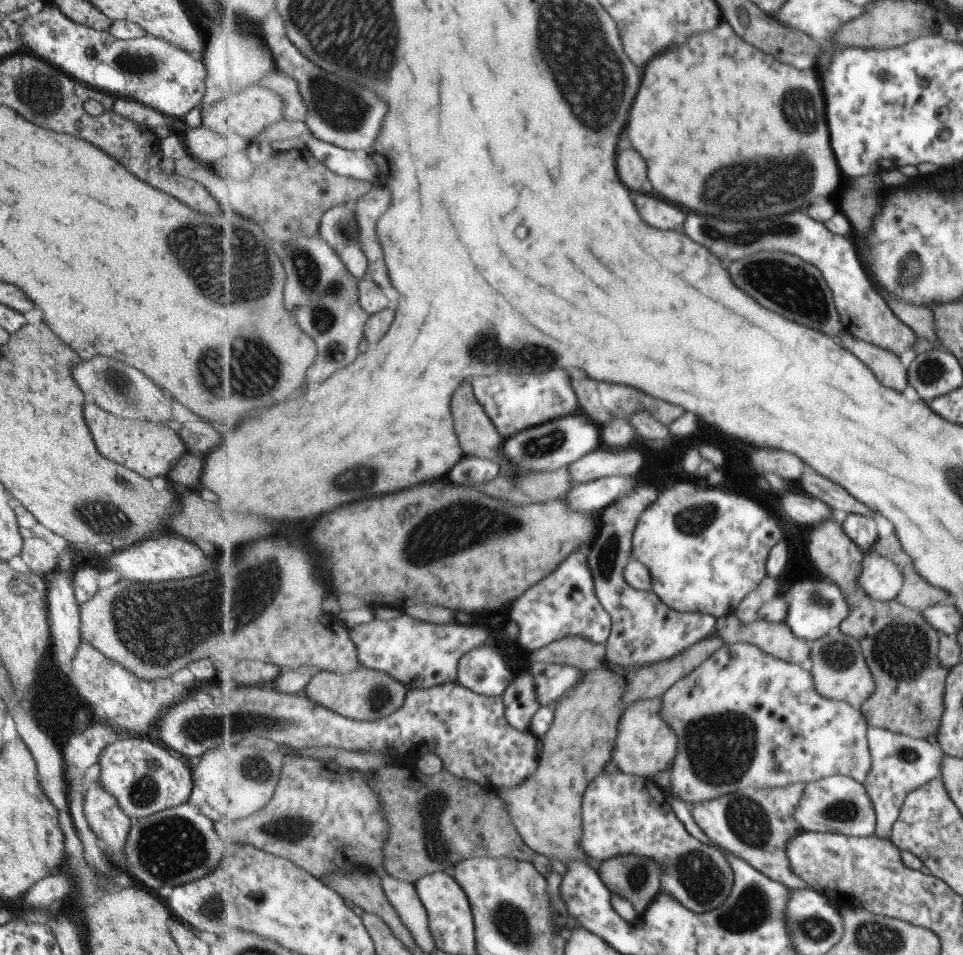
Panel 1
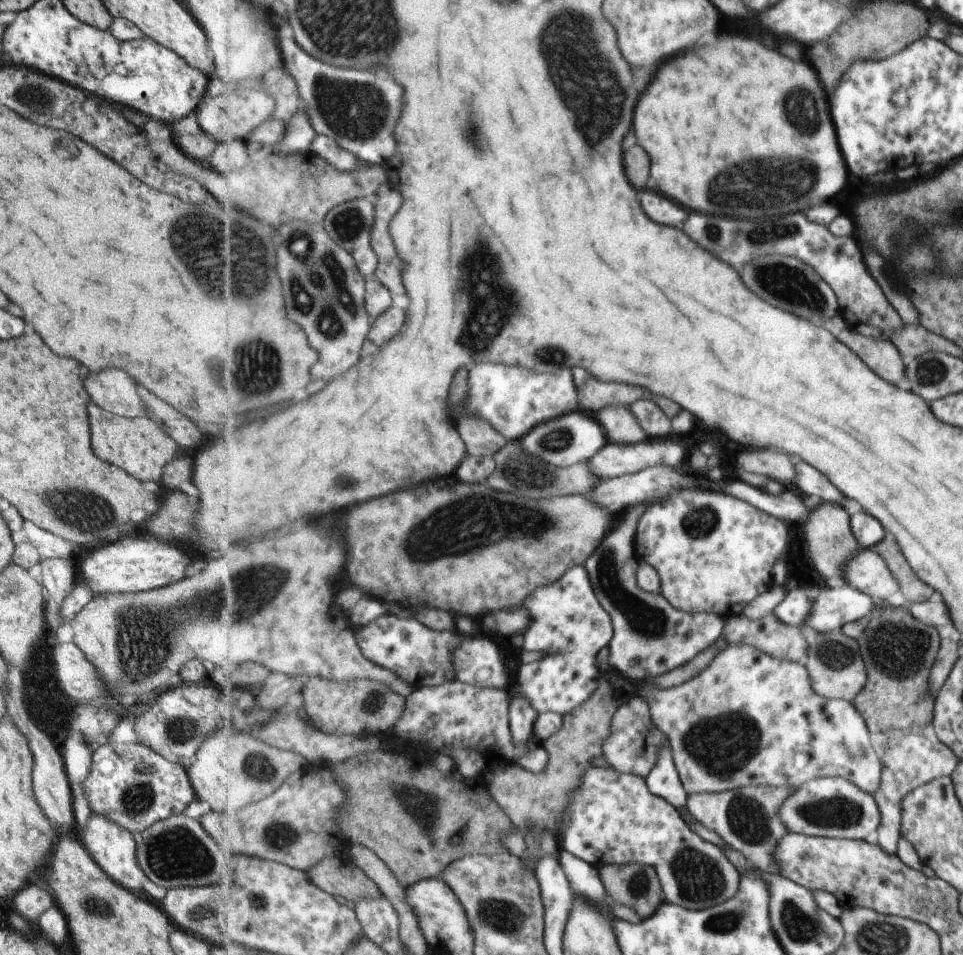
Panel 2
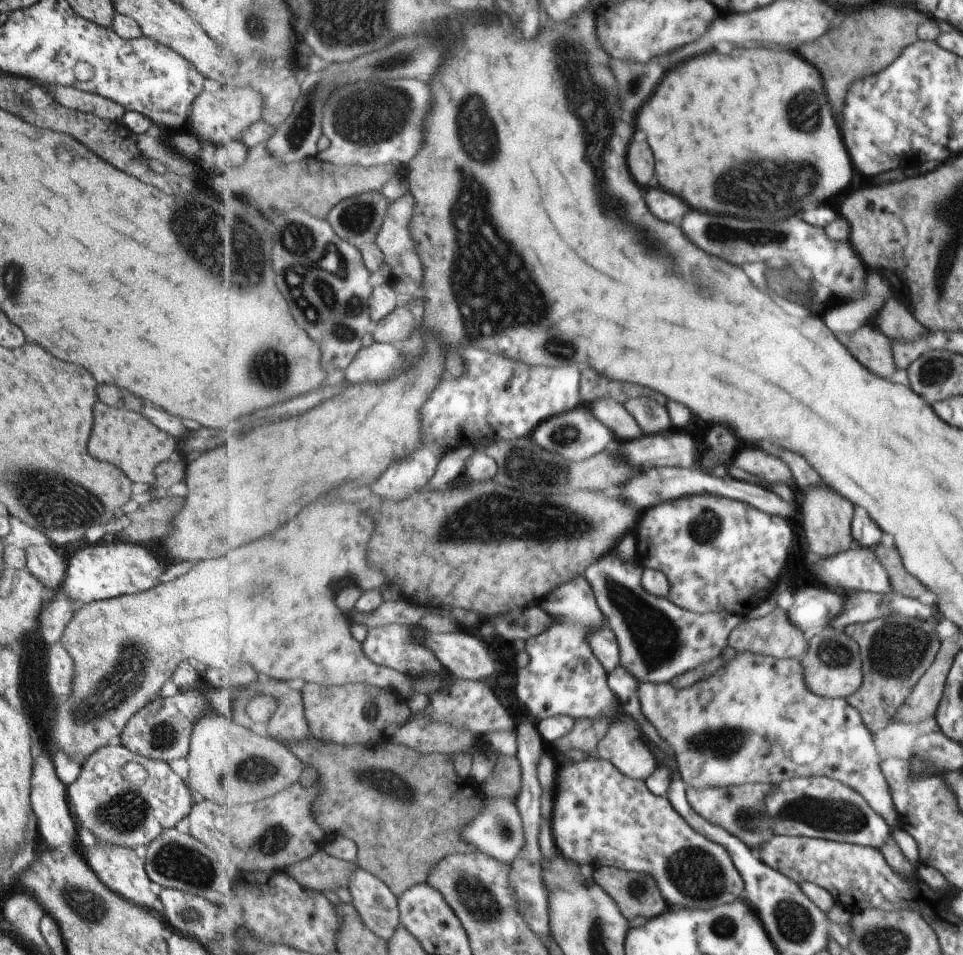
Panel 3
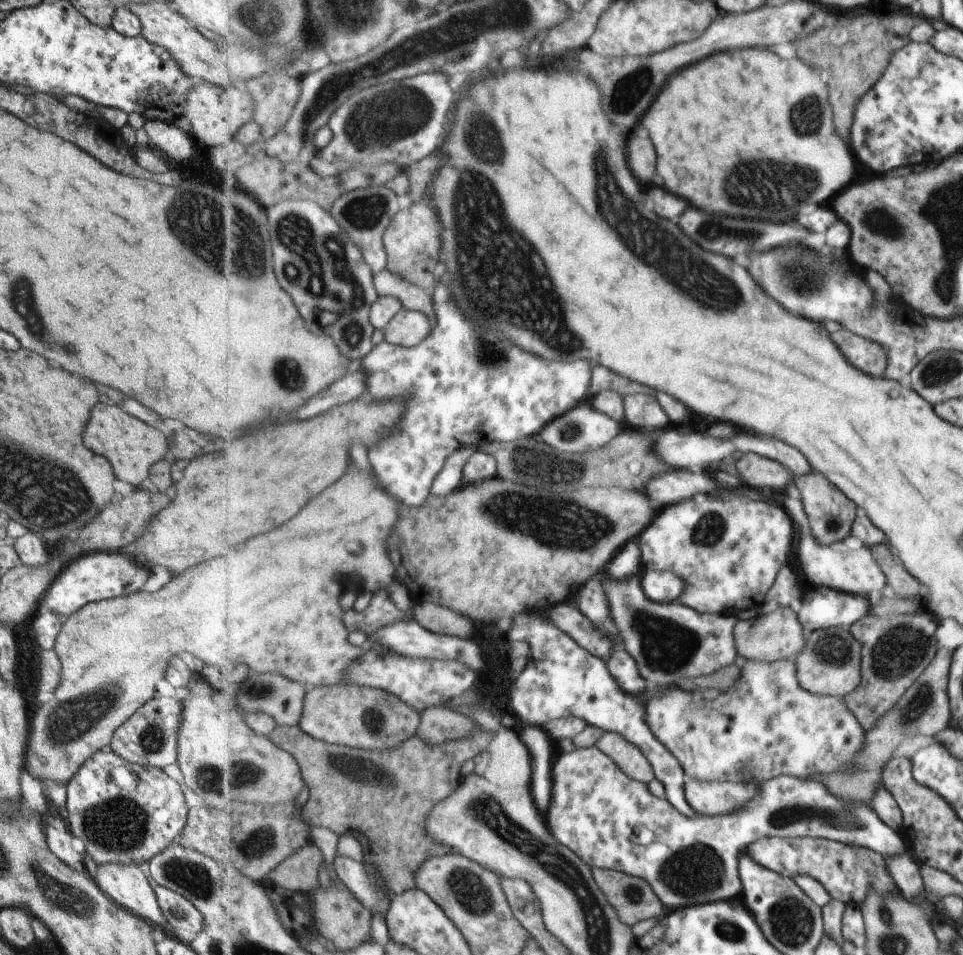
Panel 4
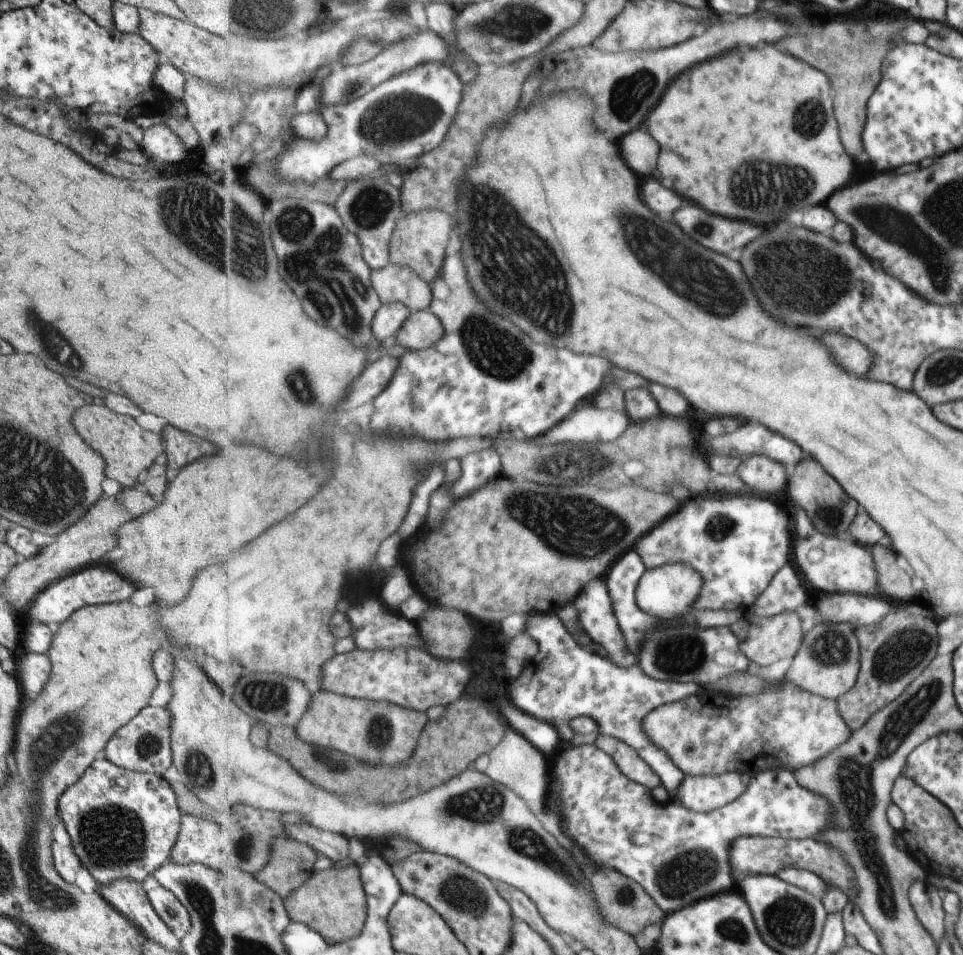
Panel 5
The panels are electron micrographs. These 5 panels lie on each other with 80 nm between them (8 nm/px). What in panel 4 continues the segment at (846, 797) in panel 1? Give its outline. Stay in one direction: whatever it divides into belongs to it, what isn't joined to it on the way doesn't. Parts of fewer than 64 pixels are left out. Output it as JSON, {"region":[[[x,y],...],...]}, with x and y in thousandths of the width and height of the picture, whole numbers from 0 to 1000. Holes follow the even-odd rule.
{"region":[[[621,781],[585,790],[576,800],[573,815],[576,815],[576,827],[572,831],[574,840],[570,842],[568,864],[575,876],[615,909],[647,912],[672,921],[694,954],[768,941],[772,926],[767,919],[767,896],[777,885],[794,876],[845,876],[879,884],[890,882],[894,886],[907,888],[921,899],[940,891],[937,877],[913,857],[904,843],[866,830],[854,815],[809,813],[788,820],[789,831],[773,843],[772,847],[749,854],[724,852],[724,857],[715,857],[713,852],[702,848],[692,835],[678,834],[672,820],[649,810]]]}

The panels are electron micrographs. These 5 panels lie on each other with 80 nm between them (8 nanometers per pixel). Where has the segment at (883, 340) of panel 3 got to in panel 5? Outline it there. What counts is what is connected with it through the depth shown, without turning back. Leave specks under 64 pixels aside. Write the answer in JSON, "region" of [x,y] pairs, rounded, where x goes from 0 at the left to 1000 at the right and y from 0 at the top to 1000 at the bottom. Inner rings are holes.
{"region":[[[859,350],[855,352],[859,362],[863,362],[867,377],[882,392],[889,395],[899,395],[908,386],[910,371],[892,355],[876,350]]]}

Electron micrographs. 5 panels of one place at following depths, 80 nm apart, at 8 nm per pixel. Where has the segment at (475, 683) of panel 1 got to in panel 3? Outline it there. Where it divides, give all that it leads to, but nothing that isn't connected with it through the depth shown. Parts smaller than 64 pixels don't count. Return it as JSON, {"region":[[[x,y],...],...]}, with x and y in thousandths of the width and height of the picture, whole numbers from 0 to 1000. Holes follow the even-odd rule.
{"region":[[[448,664],[445,668],[441,666],[437,674],[448,676],[450,685],[460,691],[466,702],[472,702],[475,710],[504,713],[516,704],[516,693],[510,687],[510,679],[489,664]]]}

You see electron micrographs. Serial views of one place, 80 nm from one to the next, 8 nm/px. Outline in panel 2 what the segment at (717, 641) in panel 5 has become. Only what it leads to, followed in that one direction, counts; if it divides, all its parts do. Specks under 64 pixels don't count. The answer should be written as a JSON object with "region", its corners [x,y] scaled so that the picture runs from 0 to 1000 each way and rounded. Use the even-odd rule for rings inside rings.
{"region":[[[672,528],[653,530],[639,549],[634,561],[624,568],[624,572],[614,580],[614,586],[610,586],[610,591],[620,626],[634,643],[639,655],[639,666],[632,672],[632,692],[637,702],[641,702],[643,709],[651,708],[657,712],[674,714],[679,712],[680,708],[702,701],[725,685],[731,684],[753,663],[751,658],[754,658],[754,649],[745,643],[707,641],[697,635],[686,622],[676,624],[675,620],[670,620],[659,609],[659,599],[664,595],[664,588],[659,586],[659,559],[670,534]]]}

